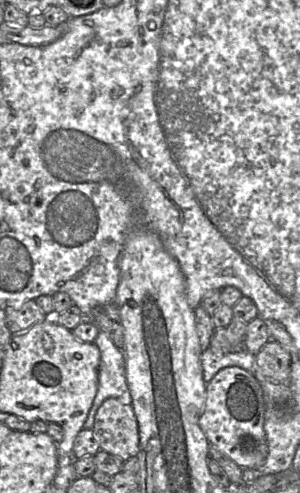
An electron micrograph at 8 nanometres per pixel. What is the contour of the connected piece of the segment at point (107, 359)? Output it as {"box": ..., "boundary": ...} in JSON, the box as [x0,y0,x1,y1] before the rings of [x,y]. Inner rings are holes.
{"box":[84,331,132,429],"boundary":[[[101,331],[94,343],[100,350],[98,387],[92,406],[84,422],[84,429],[92,429],[98,408],[108,398],[117,398],[123,404],[132,404],[126,380],[126,361],[123,352],[115,346],[109,335]]]}

